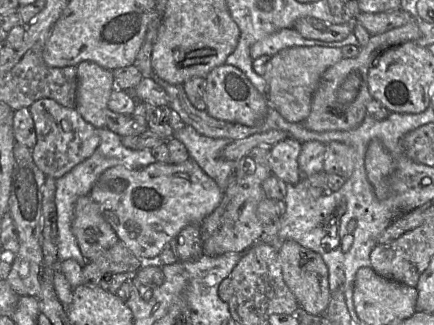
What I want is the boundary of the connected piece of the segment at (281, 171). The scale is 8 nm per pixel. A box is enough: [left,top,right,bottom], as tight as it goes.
[269,137,302,184]

